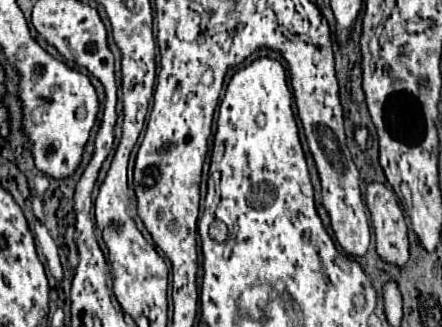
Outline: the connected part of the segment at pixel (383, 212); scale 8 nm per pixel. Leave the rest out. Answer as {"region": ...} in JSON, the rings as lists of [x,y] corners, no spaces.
{"region":[[[372,182],[366,188],[366,206],[376,234],[376,252],[386,264],[404,266],[408,254],[408,228],[396,196],[384,184]]]}

